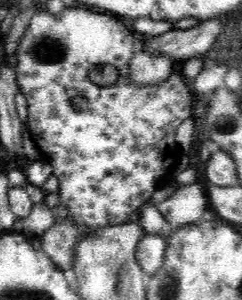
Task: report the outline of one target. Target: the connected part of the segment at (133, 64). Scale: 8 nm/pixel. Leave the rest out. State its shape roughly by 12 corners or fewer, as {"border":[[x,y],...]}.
{"border":[[138,48],[129,80],[138,87],[162,83],[177,64]]}

